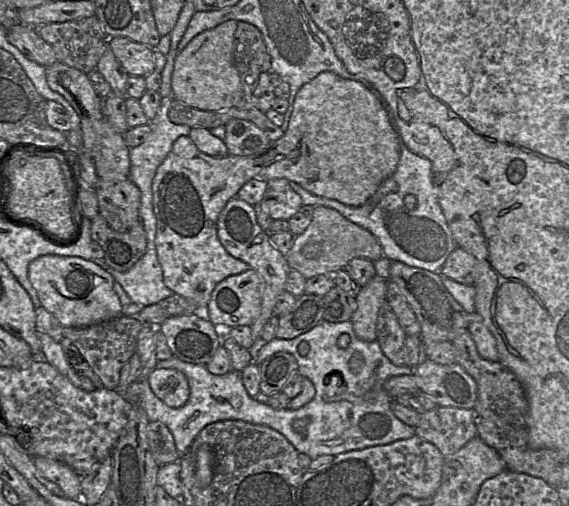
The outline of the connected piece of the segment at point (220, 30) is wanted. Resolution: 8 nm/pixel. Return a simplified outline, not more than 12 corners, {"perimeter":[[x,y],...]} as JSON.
{"perimeter":[[237,23],[205,30],[178,52],[174,98],[205,111],[242,98]]}

